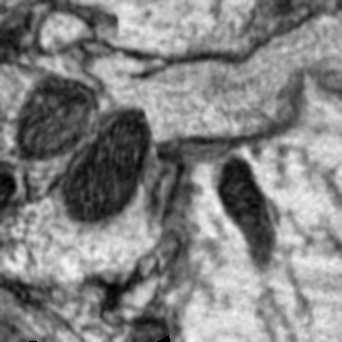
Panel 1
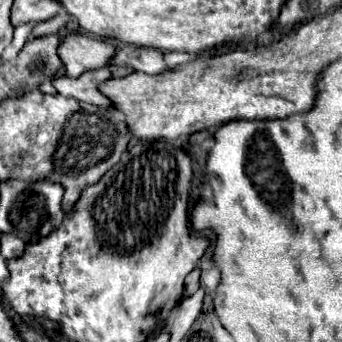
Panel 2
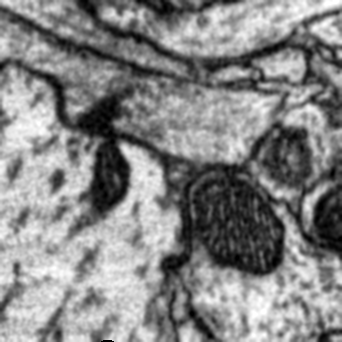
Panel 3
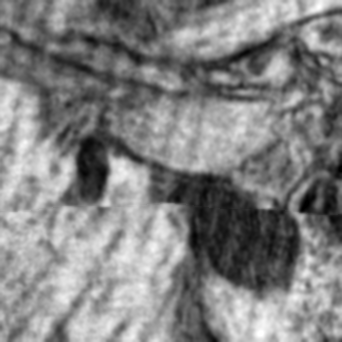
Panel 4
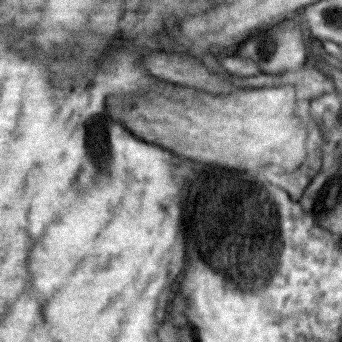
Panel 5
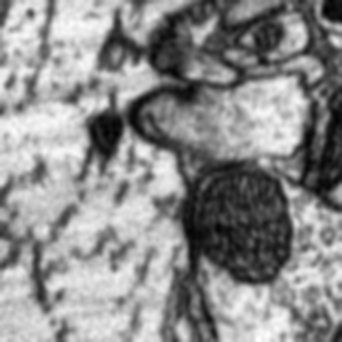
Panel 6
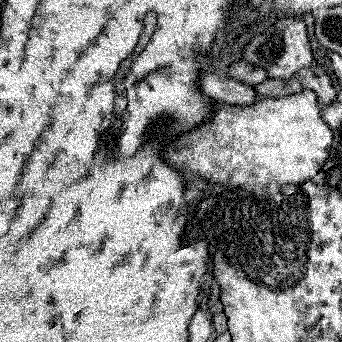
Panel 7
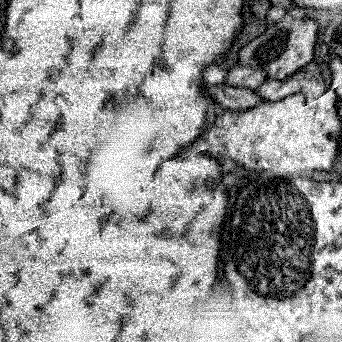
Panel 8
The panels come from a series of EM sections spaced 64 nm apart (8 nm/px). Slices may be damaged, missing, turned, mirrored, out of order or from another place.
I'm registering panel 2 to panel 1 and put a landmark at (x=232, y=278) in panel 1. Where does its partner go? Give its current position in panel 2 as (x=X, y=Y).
(x=268, y=270)

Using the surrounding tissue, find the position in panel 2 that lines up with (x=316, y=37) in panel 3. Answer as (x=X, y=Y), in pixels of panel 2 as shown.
(x=42, y=18)

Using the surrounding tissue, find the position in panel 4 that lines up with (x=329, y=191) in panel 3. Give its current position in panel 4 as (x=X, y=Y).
(x=315, y=191)

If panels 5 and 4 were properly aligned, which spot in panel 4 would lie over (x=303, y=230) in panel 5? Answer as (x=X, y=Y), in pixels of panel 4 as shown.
(x=323, y=235)

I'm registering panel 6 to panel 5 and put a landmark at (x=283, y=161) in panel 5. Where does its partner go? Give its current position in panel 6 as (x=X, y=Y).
(x=279, y=146)

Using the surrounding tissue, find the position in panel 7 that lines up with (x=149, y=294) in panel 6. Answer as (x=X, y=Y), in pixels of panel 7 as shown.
(x=161, y=294)

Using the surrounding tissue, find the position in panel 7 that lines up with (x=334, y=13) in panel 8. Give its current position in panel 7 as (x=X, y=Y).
(x=327, y=11)

